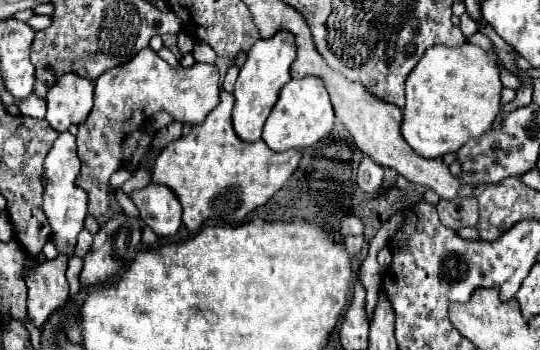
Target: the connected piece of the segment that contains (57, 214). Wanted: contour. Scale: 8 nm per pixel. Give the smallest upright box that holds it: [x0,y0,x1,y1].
[43,132,87,256]

